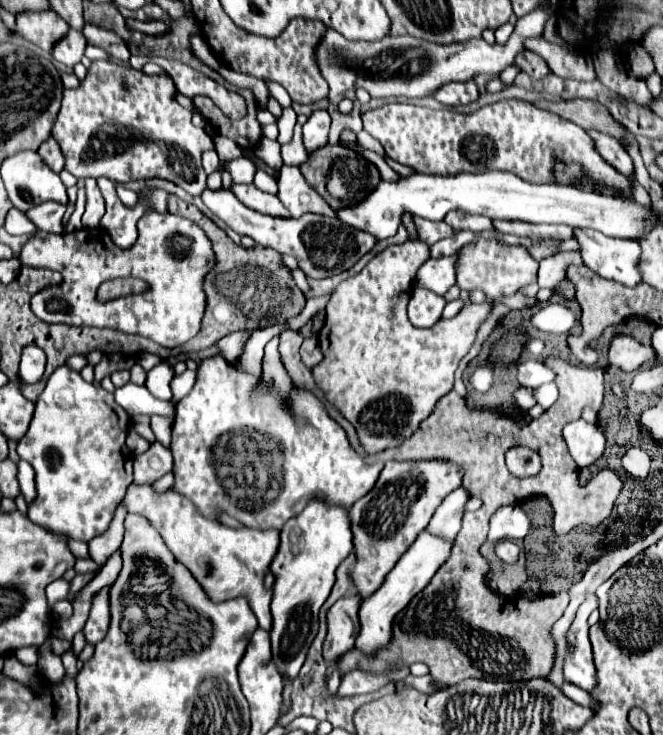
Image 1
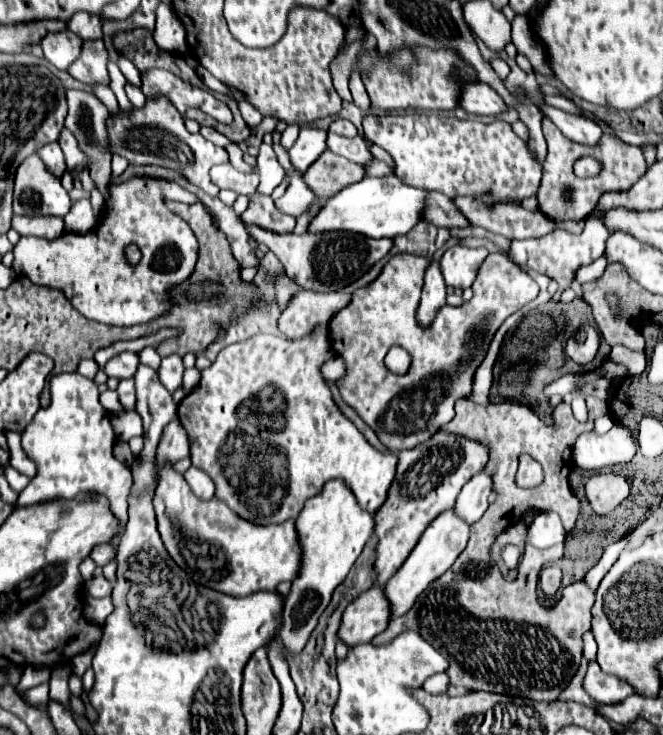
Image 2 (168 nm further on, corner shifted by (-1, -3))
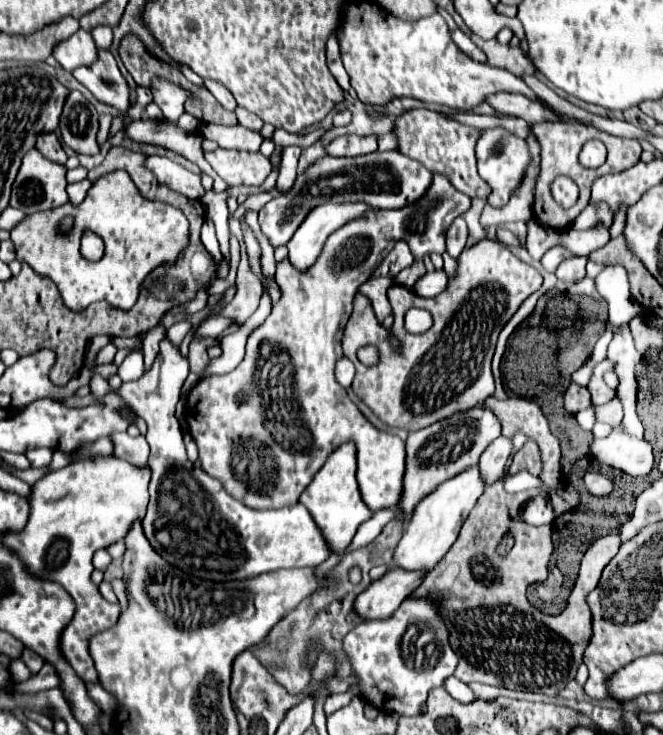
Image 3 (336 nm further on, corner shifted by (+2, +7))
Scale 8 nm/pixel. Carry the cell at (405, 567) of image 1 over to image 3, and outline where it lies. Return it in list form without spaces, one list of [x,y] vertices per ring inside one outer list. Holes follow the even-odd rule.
[[[471,466],[461,474],[445,480],[433,492],[429,492],[413,510],[411,520],[405,526],[405,534],[395,550],[395,564],[405,570],[433,570],[433,566],[447,554],[451,544],[457,540],[457,534],[467,520],[469,512],[477,504],[479,496],[485,490],[485,480],[479,472],[479,466]]]

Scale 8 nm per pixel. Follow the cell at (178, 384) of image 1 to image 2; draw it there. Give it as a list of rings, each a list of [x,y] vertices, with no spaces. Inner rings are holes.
[[[196,368],[186,370],[186,372],[184,372],[184,378],[182,378],[182,388],[184,388],[184,392],[190,394],[190,392],[196,388],[198,380],[200,380],[200,372],[198,372]]]

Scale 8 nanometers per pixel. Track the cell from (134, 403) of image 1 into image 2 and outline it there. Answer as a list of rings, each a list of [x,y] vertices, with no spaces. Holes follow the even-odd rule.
[[[102,392],[100,394],[100,400],[102,400],[102,406],[108,410],[108,412],[126,412],[126,408],[118,402],[118,394],[116,392]]]

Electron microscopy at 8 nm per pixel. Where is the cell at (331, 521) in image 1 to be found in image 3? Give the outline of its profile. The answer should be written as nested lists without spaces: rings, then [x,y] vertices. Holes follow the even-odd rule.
[[[345,442],[335,452],[331,452],[327,462],[315,474],[313,482],[305,488],[305,492],[301,494],[301,500],[299,500],[311,512],[315,524],[321,528],[323,536],[329,540],[329,546],[331,546],[333,554],[343,552],[351,544],[357,528],[363,522],[367,522],[371,518],[371,514],[373,514],[367,508],[367,504],[363,502],[361,494],[359,494],[355,468],[357,468],[355,444],[353,442]]]

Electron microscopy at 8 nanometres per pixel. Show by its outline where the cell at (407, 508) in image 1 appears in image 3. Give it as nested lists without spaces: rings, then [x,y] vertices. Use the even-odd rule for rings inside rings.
[[[475,406],[443,422],[435,422],[419,432],[411,432],[407,438],[407,472],[403,480],[401,498],[403,514],[407,514],[409,518],[411,510],[415,508],[415,502],[419,502],[423,494],[429,494],[431,490],[435,490],[435,486],[439,486],[439,482],[445,482],[447,478],[453,478],[461,470],[467,470],[467,466],[475,466],[485,448],[499,434],[501,434],[499,418],[485,406]]]

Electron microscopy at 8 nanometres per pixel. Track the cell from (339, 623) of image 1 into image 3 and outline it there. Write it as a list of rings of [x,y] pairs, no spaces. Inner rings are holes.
[[[387,570],[383,578],[371,582],[371,586],[355,600],[359,616],[367,620],[389,618],[399,608],[399,604],[421,586],[423,578],[425,570]]]

